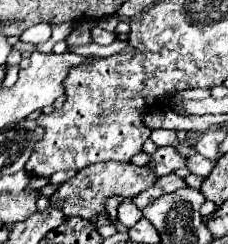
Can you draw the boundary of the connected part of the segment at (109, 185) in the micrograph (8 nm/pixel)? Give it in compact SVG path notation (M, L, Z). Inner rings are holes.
M99 162L95 166L87 166L77 172L77 176L63 182L57 192L49 198L52 207L58 202L63 202L62 211L65 219L77 216L89 222L97 222L99 214L105 214L105 198L109 196L121 196L123 200L129 200L137 196L139 192L151 188L157 182L157 176L153 174L151 166L135 166L135 164L123 164L123 162Z

